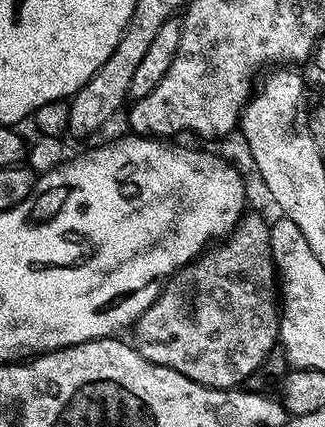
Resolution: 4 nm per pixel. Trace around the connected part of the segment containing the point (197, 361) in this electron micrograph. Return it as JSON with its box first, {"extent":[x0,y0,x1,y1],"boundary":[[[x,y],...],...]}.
{"extent":[133,214,281,391],"boundary":[[[244,214],[235,232],[225,241],[170,276],[168,287],[158,292],[155,303],[139,318],[133,328],[133,346],[145,361],[173,369],[189,377],[189,381],[197,381],[197,385],[234,391],[242,388],[246,379],[253,378],[259,366],[270,357],[271,350],[280,342],[281,295],[277,290],[271,223],[251,214]]]}

